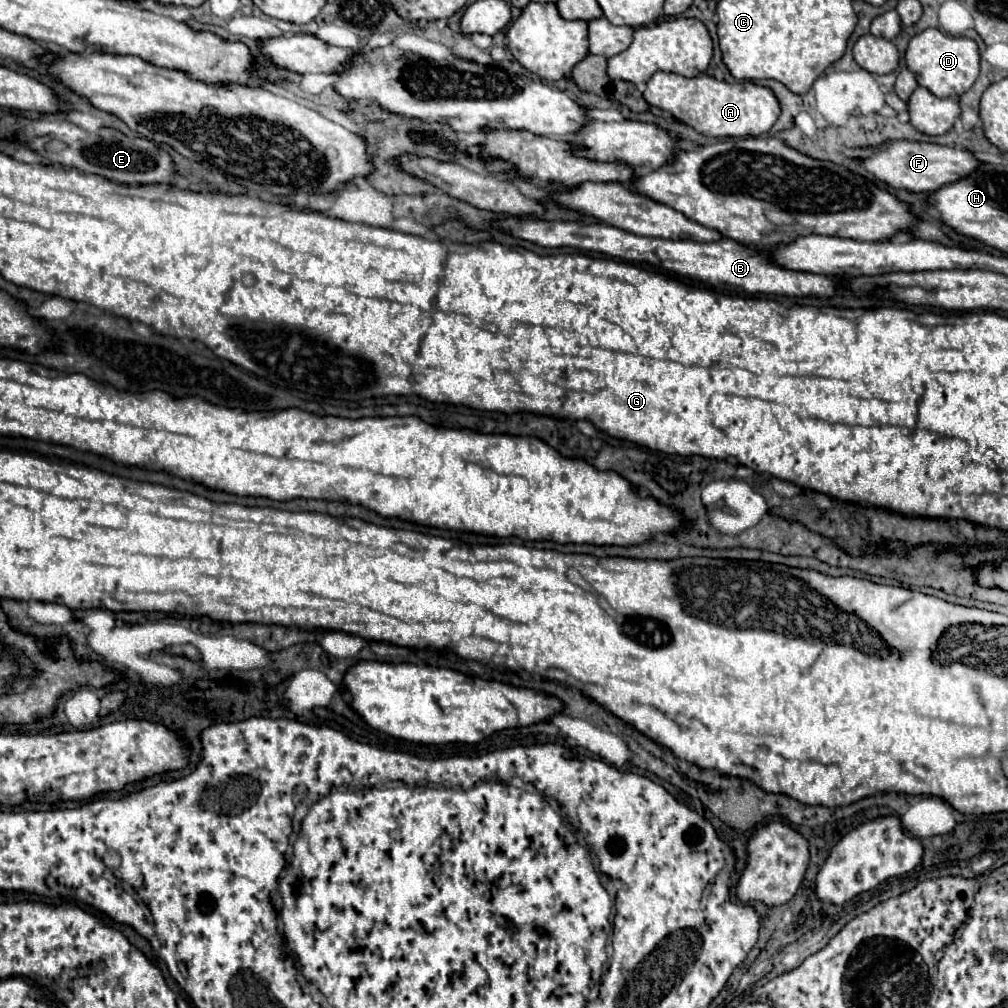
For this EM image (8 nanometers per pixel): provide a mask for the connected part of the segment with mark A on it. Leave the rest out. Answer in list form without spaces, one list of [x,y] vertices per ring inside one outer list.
[[[656,71],[646,83],[642,97],[648,105],[672,113],[678,121],[708,137],[764,137],[780,115],[780,105],[768,87],[754,85],[752,81],[726,83],[706,73],[686,79],[676,73]]]

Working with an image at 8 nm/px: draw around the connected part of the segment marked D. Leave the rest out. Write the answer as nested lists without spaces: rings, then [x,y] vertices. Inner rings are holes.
[[[926,29],[910,39],[906,49],[906,65],[912,73],[916,73],[918,83],[932,91],[936,97],[958,99],[966,93],[980,73],[980,53],[978,45],[966,37],[952,37],[938,29]]]

